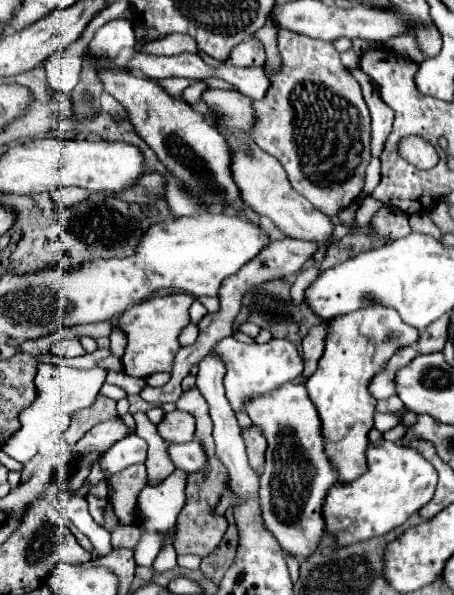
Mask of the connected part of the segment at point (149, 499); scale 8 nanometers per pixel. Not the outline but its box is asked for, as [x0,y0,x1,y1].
[135,470,187,566]

